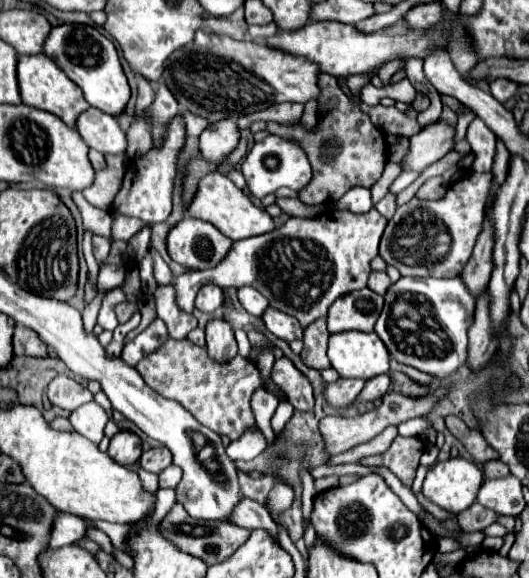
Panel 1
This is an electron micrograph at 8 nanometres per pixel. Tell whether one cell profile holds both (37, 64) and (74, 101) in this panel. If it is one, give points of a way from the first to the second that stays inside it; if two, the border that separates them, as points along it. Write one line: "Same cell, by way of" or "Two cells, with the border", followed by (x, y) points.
Same cell, by way of (51, 87)

